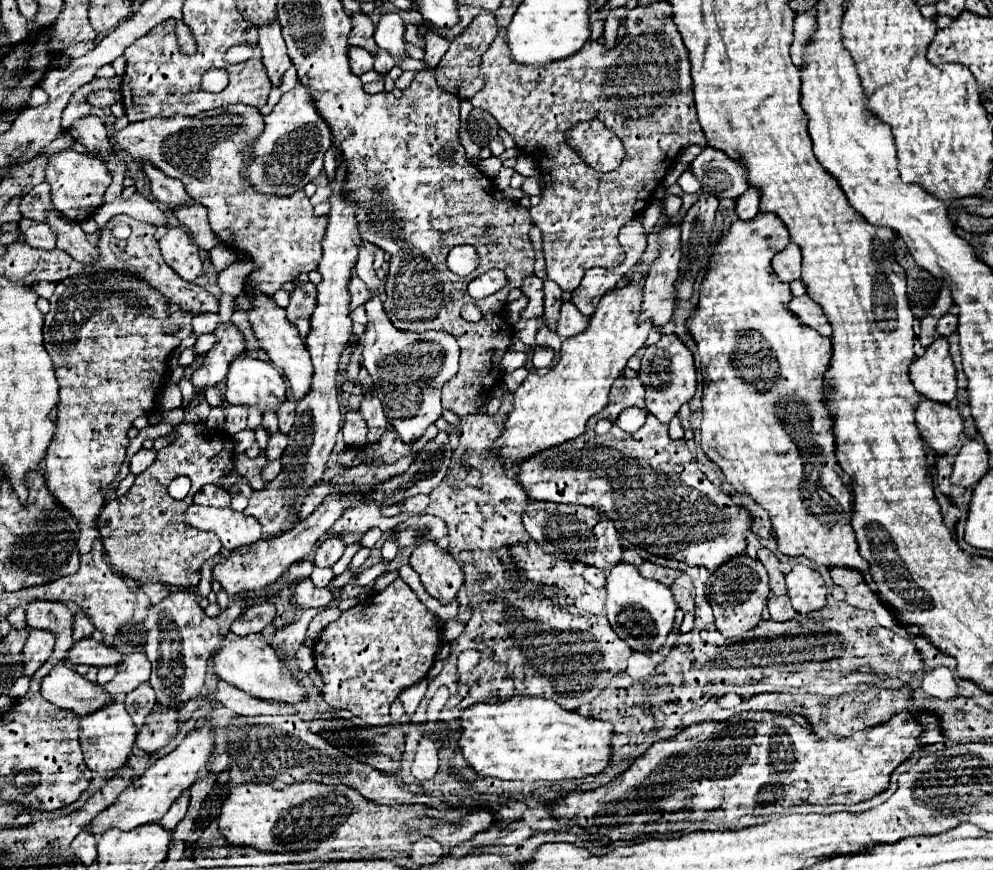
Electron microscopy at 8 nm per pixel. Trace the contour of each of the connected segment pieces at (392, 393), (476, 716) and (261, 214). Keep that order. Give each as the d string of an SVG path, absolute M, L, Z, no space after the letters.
M380 296L368 300L364 308L368 314L368 324L366 332L360 336L362 364L372 376L374 390L384 404L388 422L404 442L414 442L442 414L440 390L458 372L460 346L456 338L446 332L438 332L428 338L428 334L422 336L418 332L398 330L390 322Z
M512 696L504 702L496 702L496 704L486 704L486 702L480 702L480 704L472 704L470 708L464 710L464 716L458 720L460 726L462 726L462 732L460 732L460 738L458 738L458 748L460 752L464 754L464 760L466 764L478 774L478 776L492 776L492 778L500 778L500 780L548 780L548 782L556 782L556 780L564 780L564 778L584 778L588 774L598 774L602 772L608 762L610 762L610 738L612 738L612 724L610 722L604 722L604 720L596 720L596 718L584 718L576 712L570 712L570 710L564 710L560 708L554 700L548 700L548 698L542 698L542 696Z
M230 104L230 106L220 106L216 110L200 112L196 116L176 114L172 118L152 118L152 120L132 122L128 128L118 130L114 138L120 144L120 148L132 154L134 158L150 160L164 174L182 180L186 192L208 208L210 226L218 236L218 240L226 248L244 254L250 262L256 264L256 270L248 276L252 288L266 296L272 296L292 276L318 268L322 238L324 238L324 218L316 218L312 214L312 204L304 194L304 190L296 190L292 196L272 196L272 194L256 192L256 188L252 186L252 182L246 178L244 172L252 160L248 148L262 132L264 132L264 116L260 114L258 108L248 104Z

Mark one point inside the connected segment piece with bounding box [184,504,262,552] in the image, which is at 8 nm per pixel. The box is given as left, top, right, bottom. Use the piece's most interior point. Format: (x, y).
(234, 529)

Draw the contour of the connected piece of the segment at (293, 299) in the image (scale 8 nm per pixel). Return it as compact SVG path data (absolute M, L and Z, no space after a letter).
M312 282L298 284L290 292L290 304L286 308L286 314L288 320L292 320L298 326L302 338L306 338L310 332L310 318L314 308L316 308L316 284Z

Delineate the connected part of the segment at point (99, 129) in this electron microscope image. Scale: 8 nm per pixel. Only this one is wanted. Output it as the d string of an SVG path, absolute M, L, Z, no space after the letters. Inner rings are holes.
M86 116L78 122L74 122L72 136L88 149L88 152L96 152L96 156L100 156L106 162L106 166L114 178L104 194L104 202L112 202L114 198L121 197L122 188L124 188L122 180L124 180L128 168L126 168L126 162L122 160L122 156L110 146L106 124L98 116Z

